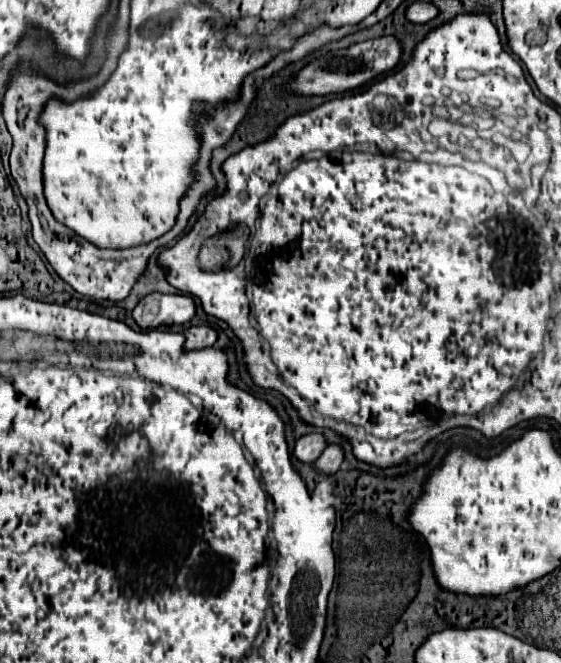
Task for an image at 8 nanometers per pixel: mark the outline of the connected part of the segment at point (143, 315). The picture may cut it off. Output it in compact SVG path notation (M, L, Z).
M151 292L139 300L133 308L133 320L139 328L159 328L159 326L181 326L195 316L195 304L183 294L161 294Z

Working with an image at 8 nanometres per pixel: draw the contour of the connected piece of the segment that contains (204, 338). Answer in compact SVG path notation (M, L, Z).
M191 326L191 328L183 330L183 336L185 336L183 350L201 350L201 348L209 348L217 342L217 334L209 326Z

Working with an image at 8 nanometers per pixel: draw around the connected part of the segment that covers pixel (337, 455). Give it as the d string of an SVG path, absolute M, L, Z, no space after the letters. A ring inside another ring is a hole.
M333 444L333 446L327 446L327 448L323 450L323 454L315 460L313 468L315 468L319 474L331 476L331 474L335 474L335 472L339 470L341 462L343 462L343 450L341 450L341 446Z

